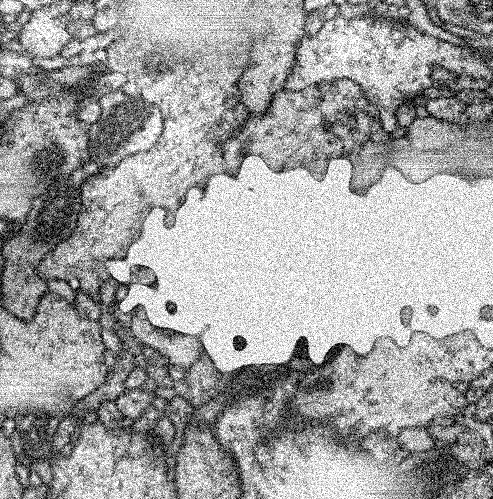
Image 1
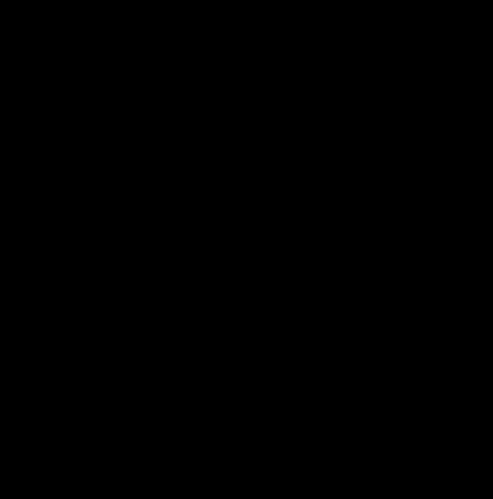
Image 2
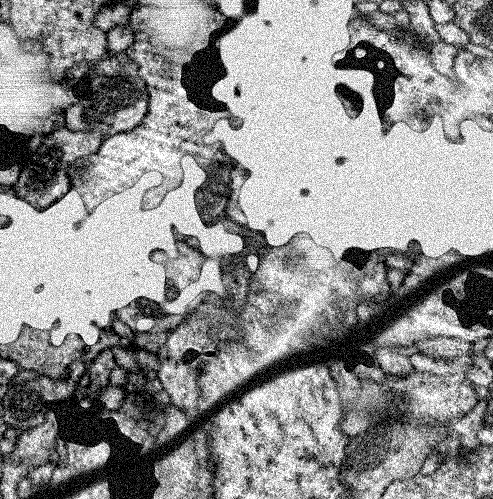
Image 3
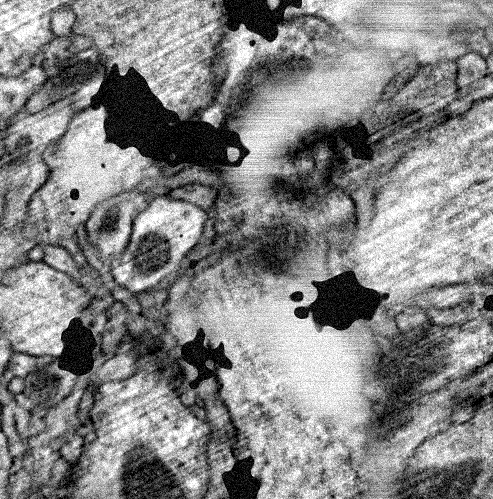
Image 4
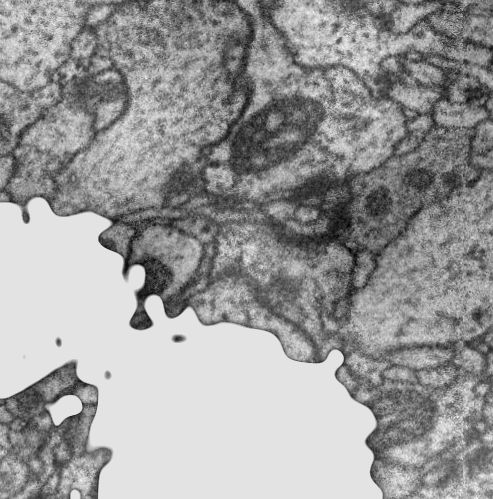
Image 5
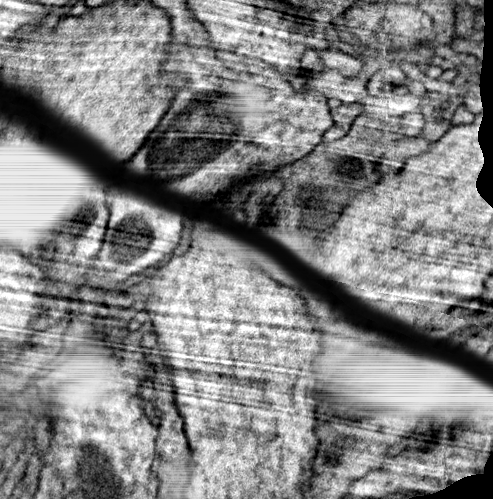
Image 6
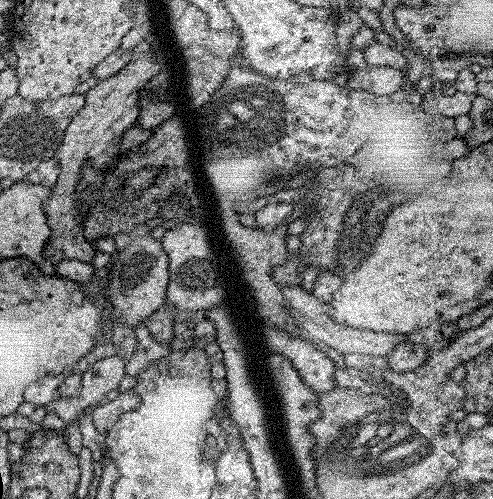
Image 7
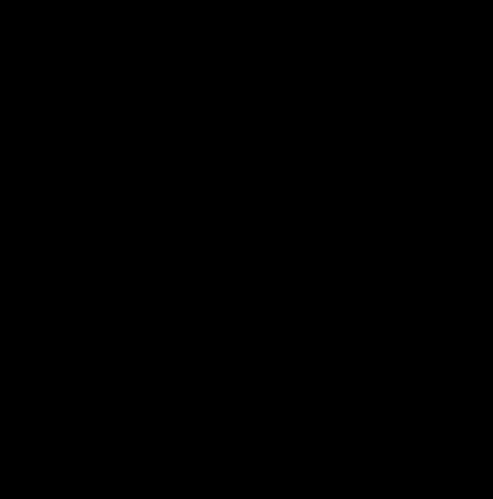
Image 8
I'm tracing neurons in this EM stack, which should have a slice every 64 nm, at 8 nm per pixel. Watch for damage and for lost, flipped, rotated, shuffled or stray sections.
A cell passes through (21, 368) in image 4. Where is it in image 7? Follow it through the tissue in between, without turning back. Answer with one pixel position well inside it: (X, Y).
(42, 392)

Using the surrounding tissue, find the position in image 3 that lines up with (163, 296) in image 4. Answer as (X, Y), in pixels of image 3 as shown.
(162, 340)

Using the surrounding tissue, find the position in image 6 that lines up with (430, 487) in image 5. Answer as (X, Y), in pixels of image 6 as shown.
(411, 454)

